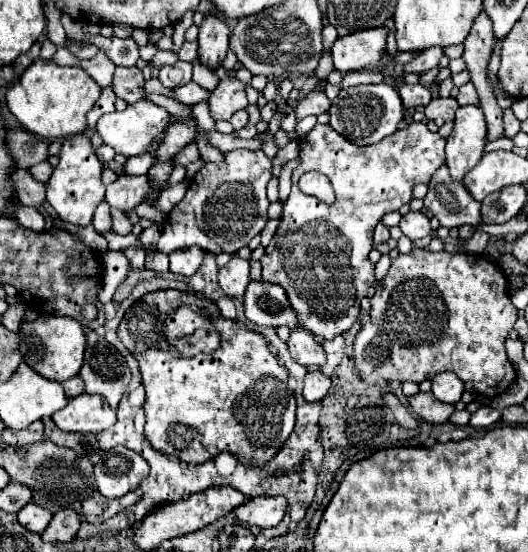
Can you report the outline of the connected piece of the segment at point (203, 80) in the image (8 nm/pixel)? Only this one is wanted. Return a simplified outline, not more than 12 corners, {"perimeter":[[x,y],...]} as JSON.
{"perimeter":[[194,68],[196,84],[214,90],[220,82],[212,70]]}

